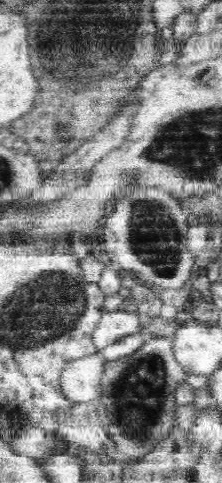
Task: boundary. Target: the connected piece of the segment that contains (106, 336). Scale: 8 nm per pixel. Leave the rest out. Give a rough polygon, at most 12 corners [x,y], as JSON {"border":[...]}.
{"border":[[104,311],[93,341],[103,349],[141,332],[139,313]]}

